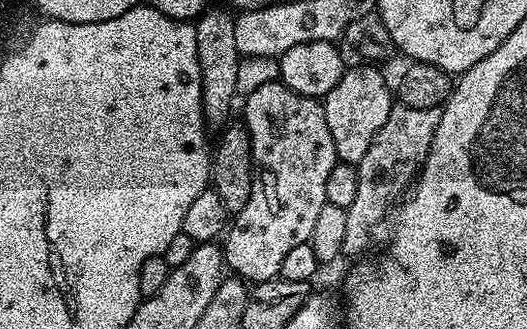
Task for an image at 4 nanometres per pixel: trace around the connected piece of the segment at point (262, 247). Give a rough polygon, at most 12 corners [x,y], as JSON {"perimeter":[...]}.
{"perimeter":[[248,95],[249,203],[222,238],[248,283],[310,242],[337,163],[322,100]]}

